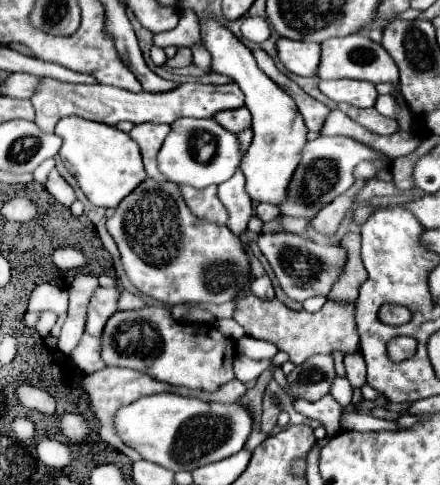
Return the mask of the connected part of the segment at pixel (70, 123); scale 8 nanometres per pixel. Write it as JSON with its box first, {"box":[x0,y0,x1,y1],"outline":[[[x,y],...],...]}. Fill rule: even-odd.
{"box":[55,117,145,207],"outline":[[[63,117],[55,125],[55,135],[63,139],[59,157],[69,169],[69,173],[77,179],[79,187],[85,191],[89,201],[99,207],[113,207],[119,205],[139,181],[143,181],[145,169],[141,161],[141,153],[137,143],[117,127],[109,127],[103,123],[95,123],[83,117]]]}

